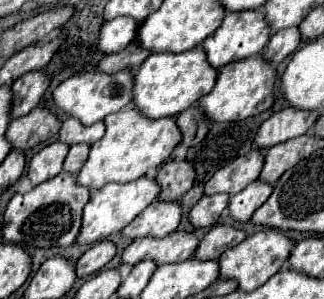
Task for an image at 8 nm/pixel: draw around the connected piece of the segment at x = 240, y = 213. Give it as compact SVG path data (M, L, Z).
M259 180L251 182L245 190L241 190L239 194L231 196L229 200L229 214L233 220L245 224L249 222L249 218L253 216L253 212L263 206L263 202L267 202L267 198L271 196L271 186L263 184Z

